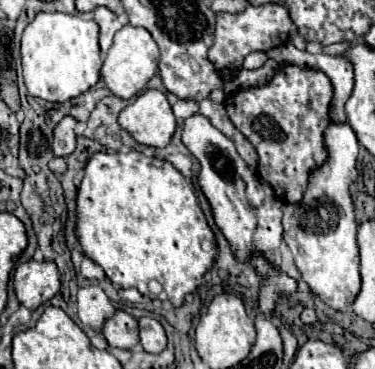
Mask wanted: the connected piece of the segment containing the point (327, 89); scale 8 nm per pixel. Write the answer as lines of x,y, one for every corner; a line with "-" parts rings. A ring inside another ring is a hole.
284,66
270,84
240,90
224,104
232,124
258,152
258,176
270,184
282,202
298,204
306,190
310,172
326,160
322,136
326,124
330,124
330,100
332,84
328,76
310,68

